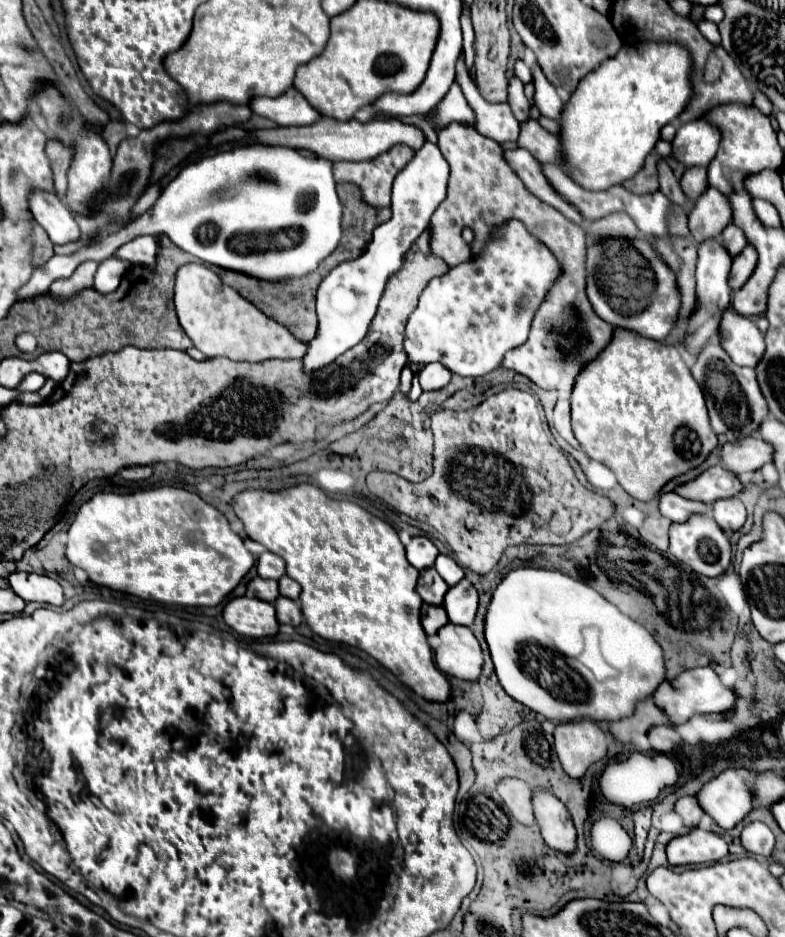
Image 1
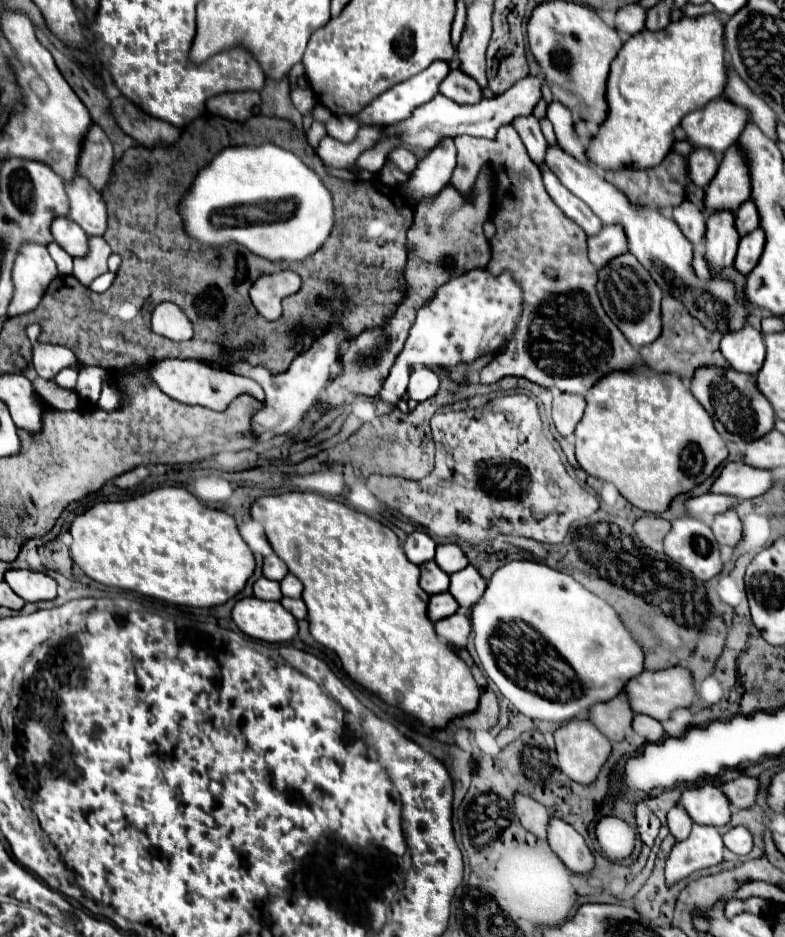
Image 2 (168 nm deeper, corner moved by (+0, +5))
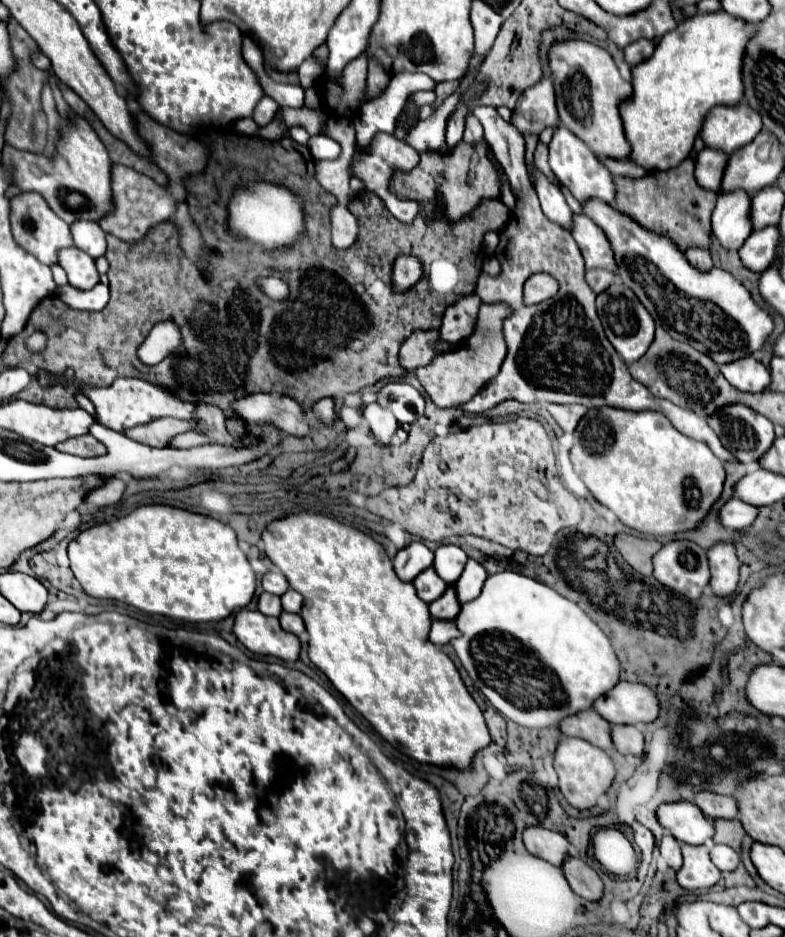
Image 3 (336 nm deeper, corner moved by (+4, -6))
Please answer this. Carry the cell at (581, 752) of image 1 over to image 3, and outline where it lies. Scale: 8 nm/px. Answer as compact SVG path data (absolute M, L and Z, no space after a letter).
M562 738L558 742L556 748L556 758L554 758L554 768L558 772L558 788L564 794L564 798L570 802L572 808L576 810L590 810L596 806L598 798L602 794L606 794L606 790L610 788L616 770L612 766L612 760L608 758L608 754L592 744L588 744L586 740L580 738Z

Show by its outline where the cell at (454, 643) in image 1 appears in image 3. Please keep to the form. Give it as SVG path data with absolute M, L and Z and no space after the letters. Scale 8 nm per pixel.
M432 620L432 628L430 628L430 634L428 634L432 644L444 646L456 636L460 636L460 632L458 632L458 628L452 620Z

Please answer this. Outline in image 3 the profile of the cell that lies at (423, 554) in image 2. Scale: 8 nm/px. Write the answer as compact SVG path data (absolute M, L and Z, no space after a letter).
M412 542L410 546L402 548L392 560L394 572L404 582L412 582L414 576L418 576L422 570L430 568L432 562L434 562L434 552L428 550L422 542Z

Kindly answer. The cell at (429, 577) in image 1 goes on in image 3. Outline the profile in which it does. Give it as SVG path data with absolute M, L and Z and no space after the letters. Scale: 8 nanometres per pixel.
M428 568L424 572L420 572L420 576L416 576L412 580L416 594L420 600L424 600L426 604L430 604L432 600L440 598L440 594L448 588L448 584L444 584L444 580L440 580L440 576L436 574L434 568Z

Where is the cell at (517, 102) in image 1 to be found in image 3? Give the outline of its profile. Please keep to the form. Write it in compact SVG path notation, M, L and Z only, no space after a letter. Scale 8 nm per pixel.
M534 168L534 176L536 176L536 194L540 198L540 204L542 204L542 212L546 214L548 220L556 222L558 226L566 228L568 232L572 230L572 210L568 208L566 200L564 200L564 194L552 186L546 176L542 172L538 172Z

